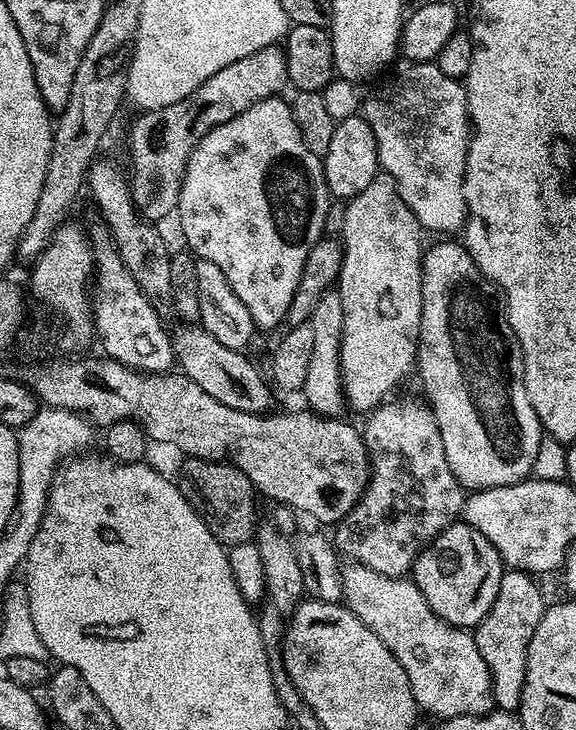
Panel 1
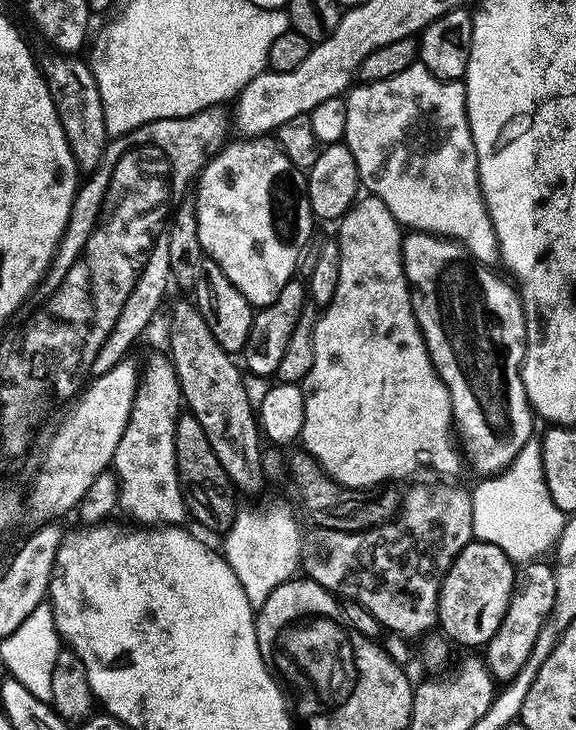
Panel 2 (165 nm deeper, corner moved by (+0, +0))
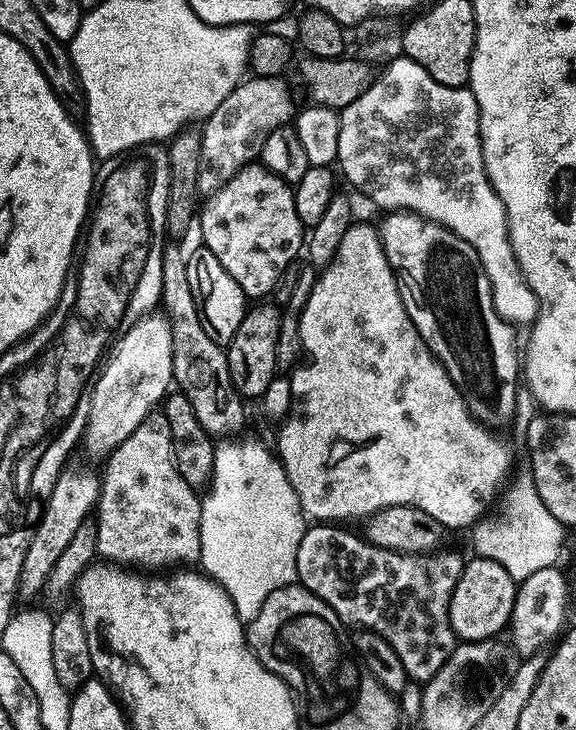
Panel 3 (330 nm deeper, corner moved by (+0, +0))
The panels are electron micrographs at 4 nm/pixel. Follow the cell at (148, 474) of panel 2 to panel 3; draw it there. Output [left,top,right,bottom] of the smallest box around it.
[95,410,201,574]

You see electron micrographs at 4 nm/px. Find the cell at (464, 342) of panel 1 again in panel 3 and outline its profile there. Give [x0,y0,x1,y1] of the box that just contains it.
[378,210,522,426]

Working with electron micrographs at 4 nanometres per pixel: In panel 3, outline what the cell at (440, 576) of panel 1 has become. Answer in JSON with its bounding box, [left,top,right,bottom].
[448,556,517,642]

